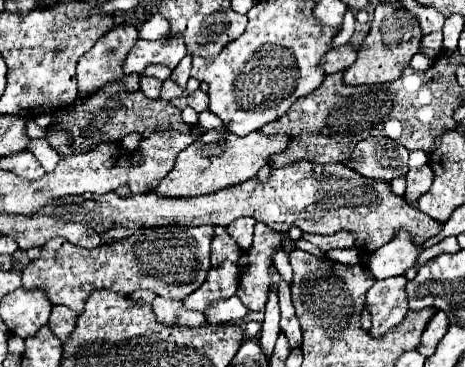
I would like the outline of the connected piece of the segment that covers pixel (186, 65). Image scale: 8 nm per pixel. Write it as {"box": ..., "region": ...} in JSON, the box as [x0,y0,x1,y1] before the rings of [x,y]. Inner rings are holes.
{"box":[170,56,192,88],"region":[[[184,56],[182,62],[172,70],[170,80],[174,80],[180,88],[186,88],[186,82],[190,78],[190,68],[192,68],[192,56]]]}

